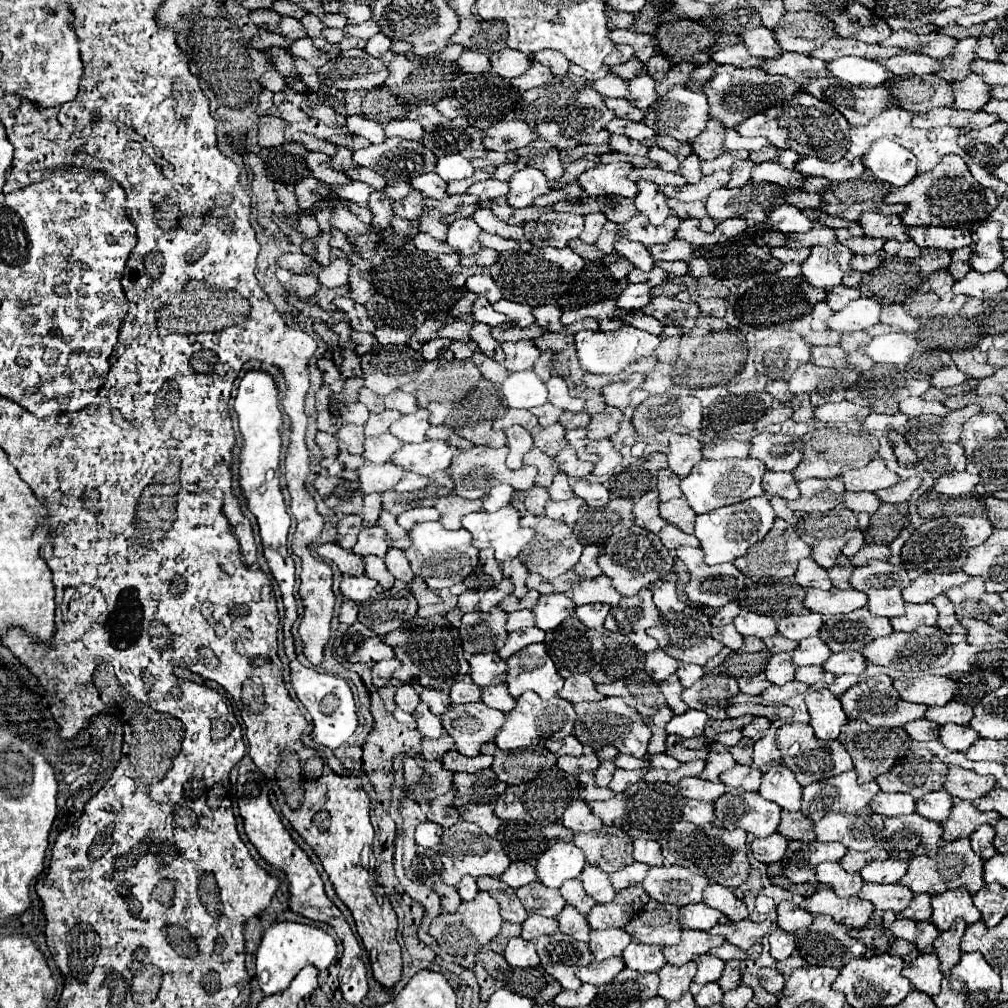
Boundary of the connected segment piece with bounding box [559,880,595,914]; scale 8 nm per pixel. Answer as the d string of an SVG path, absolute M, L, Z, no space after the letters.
M569 880L569 882L563 882L563 886L559 888L559 894L565 898L567 904L571 904L573 908L577 908L581 914L587 914L595 902L593 898L589 898L583 890L583 884L579 880Z

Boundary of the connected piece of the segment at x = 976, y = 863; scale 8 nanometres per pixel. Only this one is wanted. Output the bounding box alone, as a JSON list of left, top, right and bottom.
[899,838,985,896]

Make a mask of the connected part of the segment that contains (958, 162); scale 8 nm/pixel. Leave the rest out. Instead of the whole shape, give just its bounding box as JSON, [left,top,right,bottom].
[883,154,997,228]

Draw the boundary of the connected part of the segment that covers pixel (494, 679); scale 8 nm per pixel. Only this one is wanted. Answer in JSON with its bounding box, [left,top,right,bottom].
[469,652,507,688]

